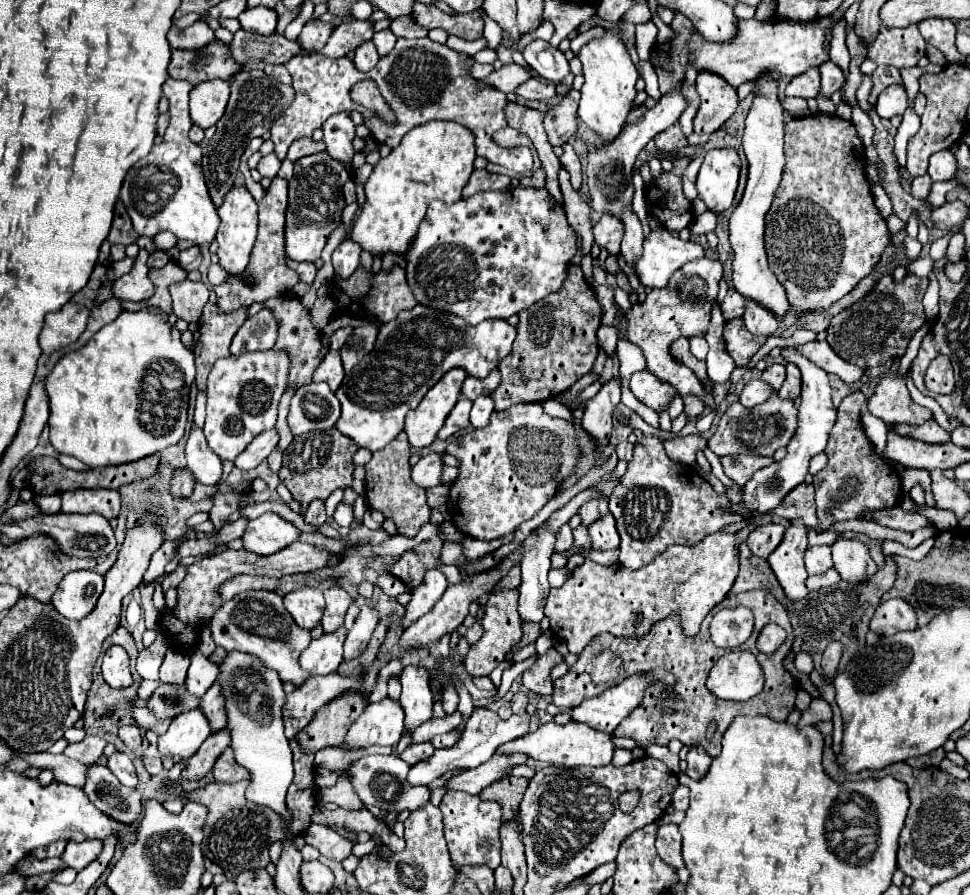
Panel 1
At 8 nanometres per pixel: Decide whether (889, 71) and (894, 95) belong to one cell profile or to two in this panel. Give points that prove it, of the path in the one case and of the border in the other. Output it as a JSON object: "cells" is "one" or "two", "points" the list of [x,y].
{"cells":"two","points":[[875,106],[879,94],[883,90],[885,90],[885,88],[888,88],[892,85],[899,85],[904,87]]}

